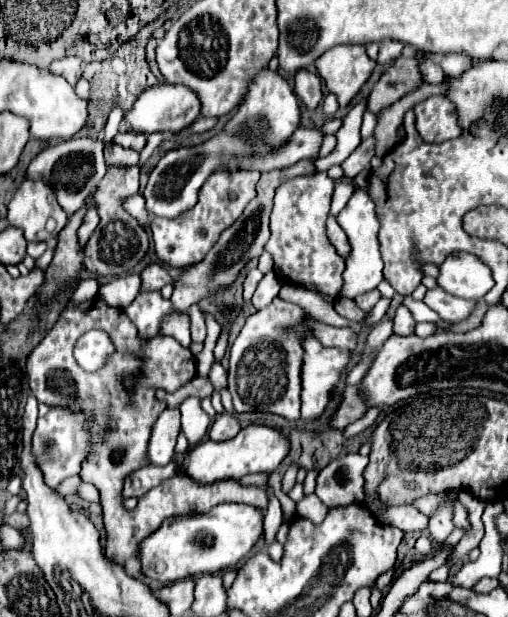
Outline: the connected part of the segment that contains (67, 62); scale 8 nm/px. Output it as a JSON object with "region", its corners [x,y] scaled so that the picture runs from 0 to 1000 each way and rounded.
{"region":[[[142,91],[142,94],[122,94],[122,97],[102,100],[98,117],[114,120],[114,123],[126,123],[142,139],[150,139],[150,133],[161,123],[161,110],[165,110],[165,100],[157,94]]]}

